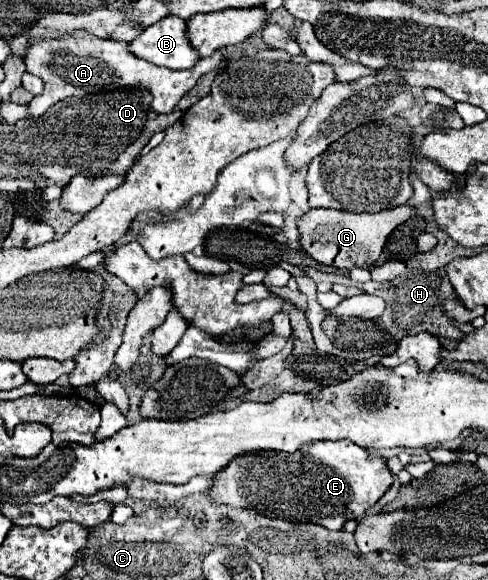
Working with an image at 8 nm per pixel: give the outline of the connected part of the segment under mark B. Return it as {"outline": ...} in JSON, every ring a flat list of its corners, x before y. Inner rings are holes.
{"outline":[[165,16,163,20,159,20,159,24,145,28,143,34,131,42,129,50,135,56,139,56,155,66,163,66,163,68,171,68,171,70,187,70,199,60,199,54,195,52,195,48,191,48,191,42,187,40,187,22,177,16]]}

